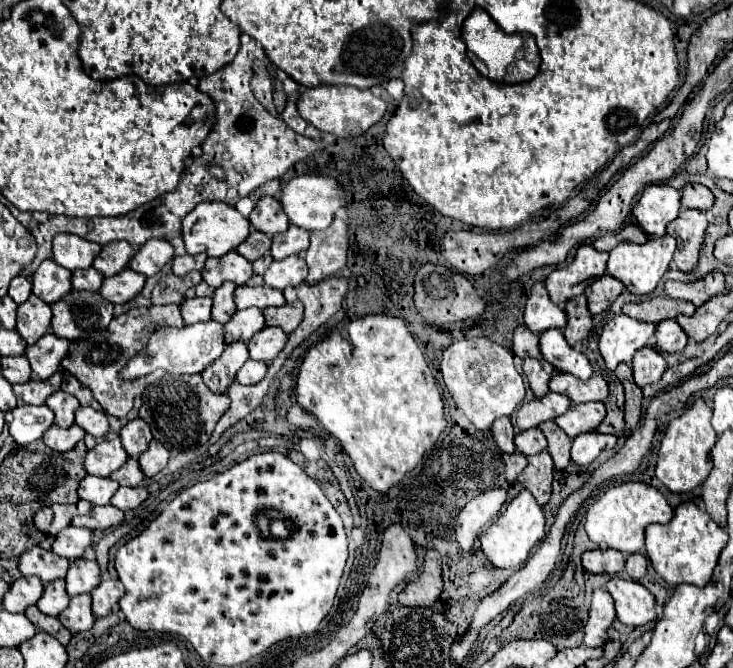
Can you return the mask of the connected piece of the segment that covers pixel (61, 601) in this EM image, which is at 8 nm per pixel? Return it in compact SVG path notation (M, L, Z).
M63 579L59 581L51 581L45 585L45 591L37 603L39 611L45 613L45 615L59 615L63 609L67 609L69 605L69 595L65 591L65 585L63 585Z

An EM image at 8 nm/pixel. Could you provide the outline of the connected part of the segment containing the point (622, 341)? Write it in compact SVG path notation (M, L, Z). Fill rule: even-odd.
M627 315L613 317L601 331L599 353L609 369L619 363L631 363L637 349L647 345L647 339L655 333L655 325L631 319Z

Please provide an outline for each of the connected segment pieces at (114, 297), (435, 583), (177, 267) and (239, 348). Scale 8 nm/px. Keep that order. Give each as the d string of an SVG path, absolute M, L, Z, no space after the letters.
M123 269L117 275L105 277L105 281L99 289L99 295L111 303L127 303L129 299L133 299L143 289L145 279L147 277L143 277L131 269Z
M427 549L419 577L409 581L399 593L399 603L405 607L431 607L439 599L441 589L441 555L437 549Z
M199 253L199 255L173 257L173 273L179 275L179 277L183 277L183 275L187 275L187 273L193 271L193 269L201 271L203 265L205 265L205 259L207 259L207 255L203 255L203 253Z
M243 341L227 343L221 357L215 359L211 365L207 365L201 371L201 377L213 393L225 393L231 381L235 381L235 373L243 367L247 359L249 359L249 353Z

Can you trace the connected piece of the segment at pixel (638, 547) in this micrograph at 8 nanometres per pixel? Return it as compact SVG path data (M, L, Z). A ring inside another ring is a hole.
M623 483L611 487L601 499L597 499L585 515L585 531L593 543L601 549L617 549L625 555L645 551L645 527L649 523L669 523L673 509L665 497L651 485L645 483Z

